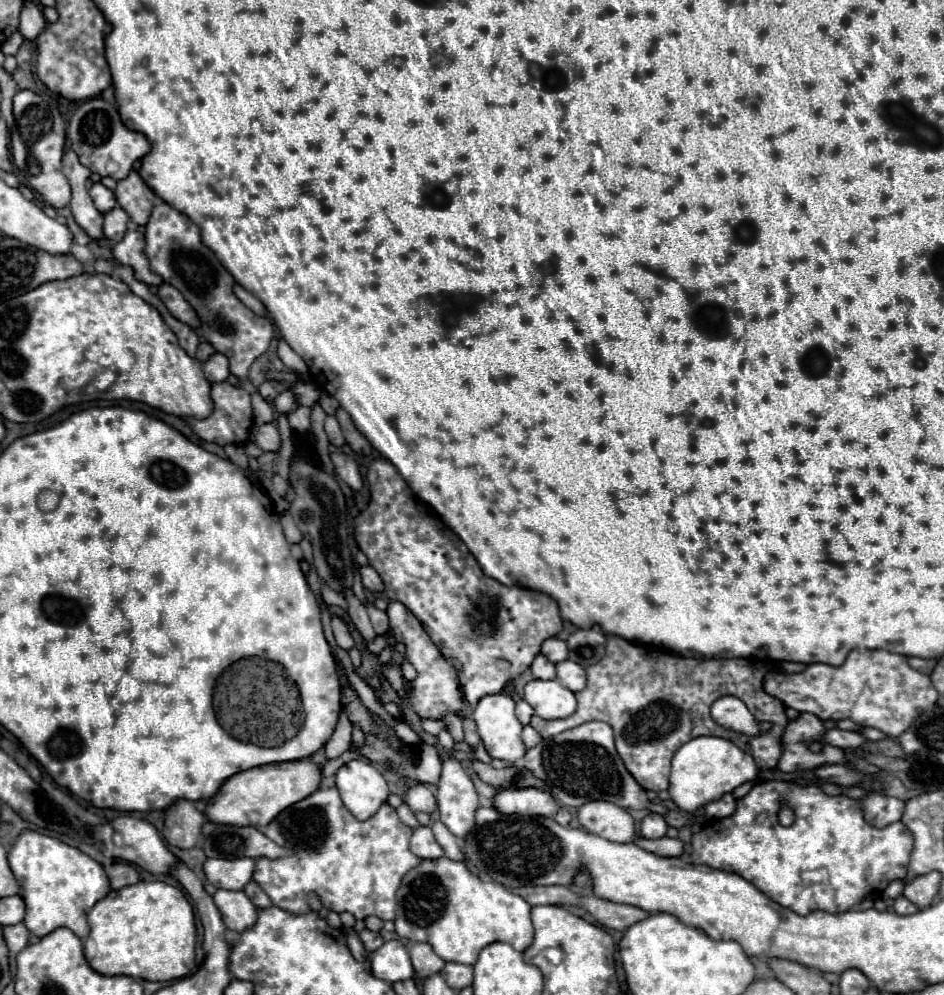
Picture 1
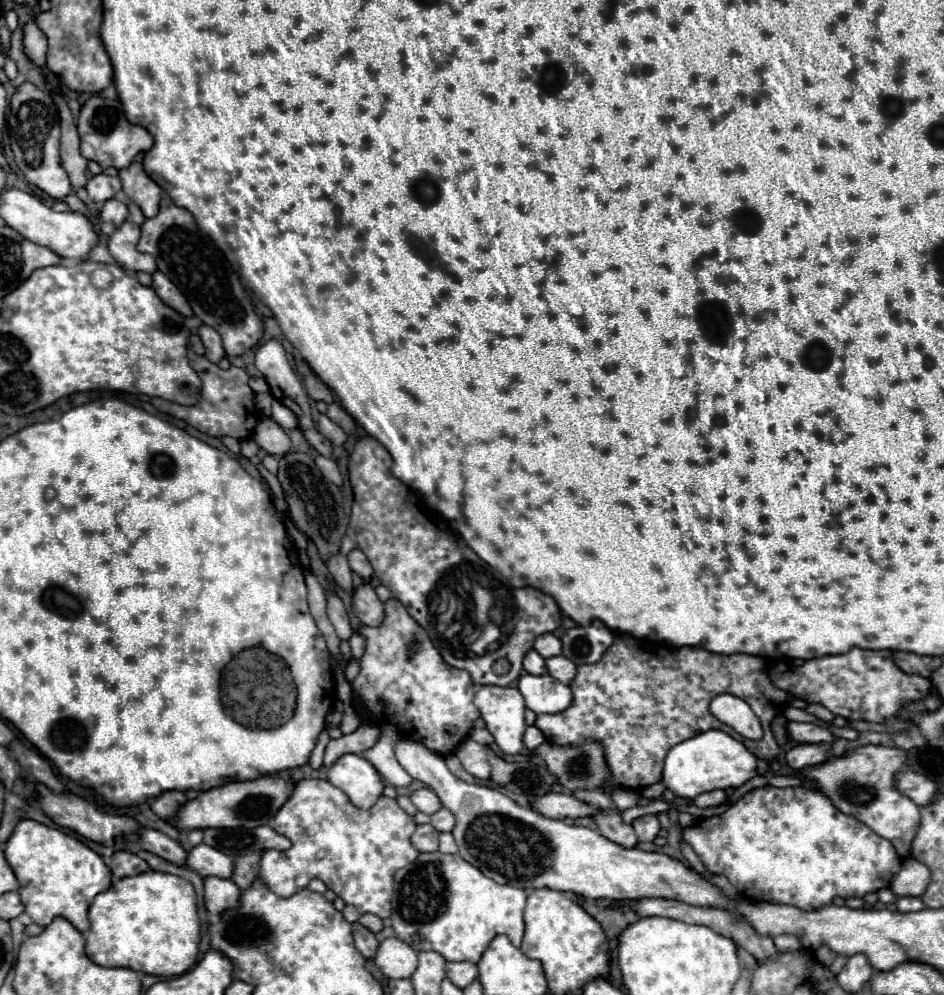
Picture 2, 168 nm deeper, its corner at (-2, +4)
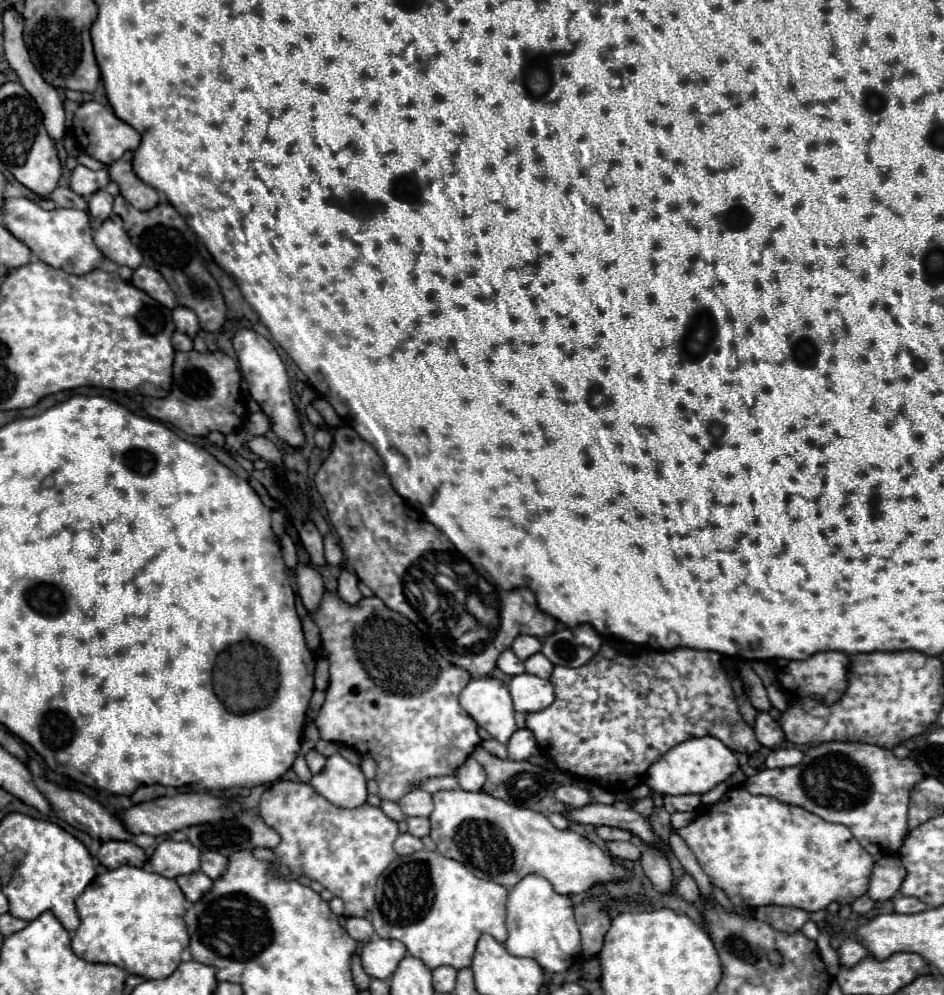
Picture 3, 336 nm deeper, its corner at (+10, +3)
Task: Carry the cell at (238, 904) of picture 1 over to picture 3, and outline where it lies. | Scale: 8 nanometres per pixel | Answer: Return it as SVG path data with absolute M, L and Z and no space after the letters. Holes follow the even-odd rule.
M193 872L193 874L187 874L187 876L177 876L175 878L179 888L183 890L185 898L191 900L191 902L197 902L205 892L211 890L211 884L213 880L209 876L205 876L203 872Z

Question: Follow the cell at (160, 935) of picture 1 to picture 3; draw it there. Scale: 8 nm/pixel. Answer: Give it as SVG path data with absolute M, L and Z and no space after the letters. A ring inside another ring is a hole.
M123 866L97 874L95 880L77 898L77 912L81 918L73 936L73 952L87 962L115 964L129 974L143 978L167 978L181 964L181 952L189 946L189 934L185 926L185 896L175 880L147 872L135 866Z

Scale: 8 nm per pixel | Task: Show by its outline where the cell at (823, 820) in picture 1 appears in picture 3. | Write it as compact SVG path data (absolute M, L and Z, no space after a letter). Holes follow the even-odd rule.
M731 788L707 812L697 816L677 834L695 854L711 884L721 888L737 908L755 910L759 906L795 906L807 912L825 910L831 902L851 904L867 892L875 858L861 848L843 824L829 824L823 818L771 796L753 796L745 788Z

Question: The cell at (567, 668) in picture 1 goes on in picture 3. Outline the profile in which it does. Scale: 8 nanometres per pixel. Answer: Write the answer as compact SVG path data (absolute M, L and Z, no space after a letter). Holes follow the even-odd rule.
M537 652L535 656L529 656L525 660L525 672L539 678L549 678L553 672L553 664L541 652Z

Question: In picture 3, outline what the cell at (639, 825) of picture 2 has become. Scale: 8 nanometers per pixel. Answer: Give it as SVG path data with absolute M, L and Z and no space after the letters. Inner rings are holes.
M599 826L597 828L597 836L601 838L601 840L605 840L605 842L609 842L609 840L631 840L631 832L627 832L627 830L621 830L621 828L609 828L609 826Z

